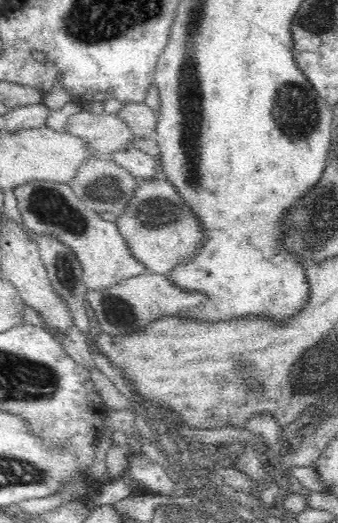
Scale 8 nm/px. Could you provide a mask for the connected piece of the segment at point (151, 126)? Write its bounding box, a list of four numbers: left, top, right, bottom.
[117,102,156,138]

